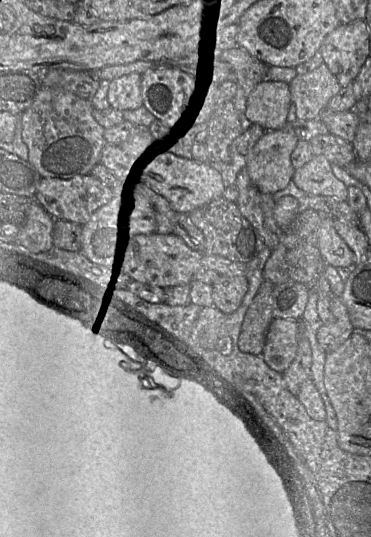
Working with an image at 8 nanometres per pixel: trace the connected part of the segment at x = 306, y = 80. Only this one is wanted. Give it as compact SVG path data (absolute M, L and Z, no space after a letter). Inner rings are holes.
M324 63L311 72L297 74L288 85L292 101L288 123L319 119L330 99L340 90L337 79Z

